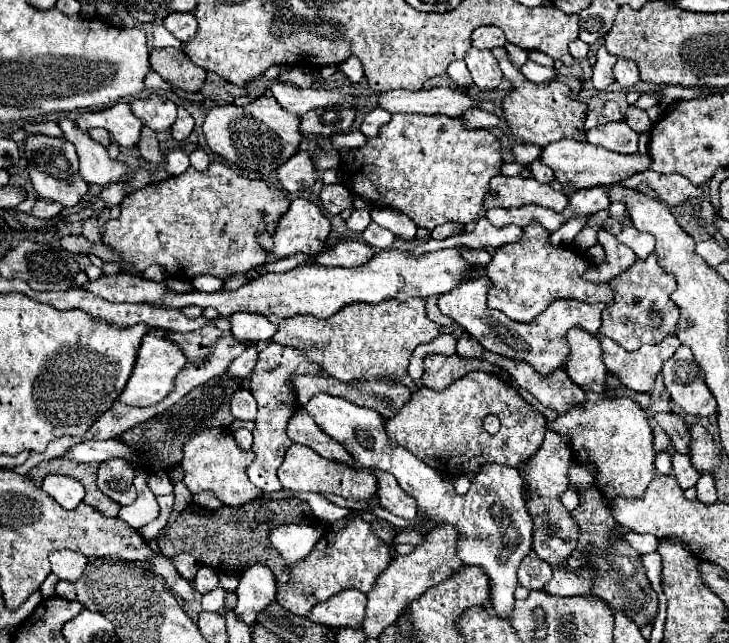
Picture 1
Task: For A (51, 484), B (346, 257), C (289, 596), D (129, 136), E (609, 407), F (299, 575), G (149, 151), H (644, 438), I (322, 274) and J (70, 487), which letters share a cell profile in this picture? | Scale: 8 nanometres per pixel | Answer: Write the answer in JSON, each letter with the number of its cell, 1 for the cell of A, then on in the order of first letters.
{"A":1,"B":2,"C":3,"D":4,"E":5,"F":3,"G":6,"H":5,"I":7,"J":1}

